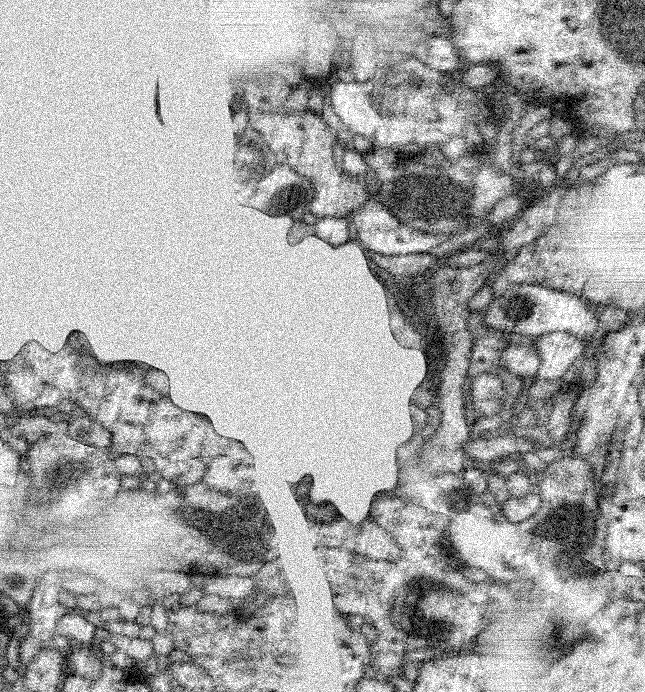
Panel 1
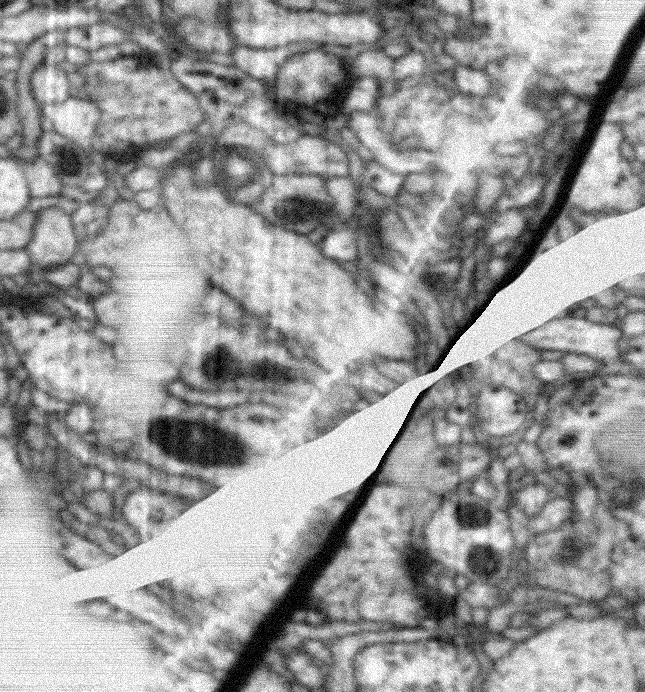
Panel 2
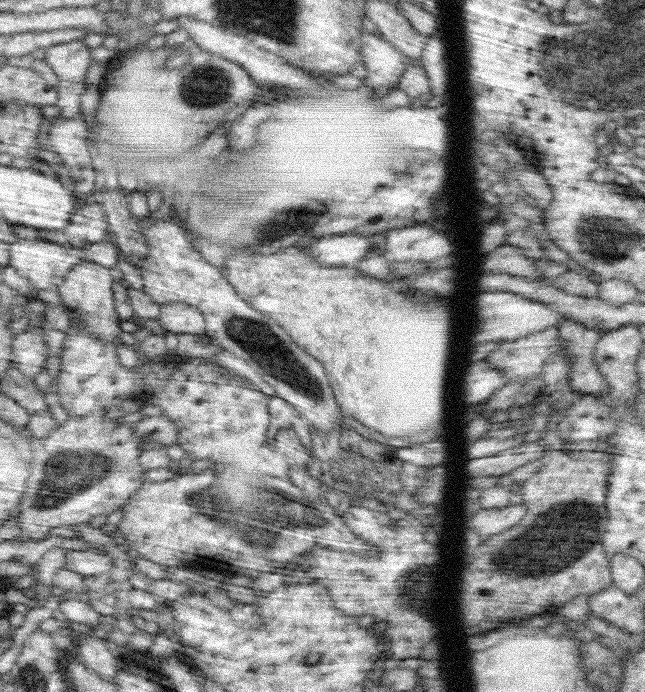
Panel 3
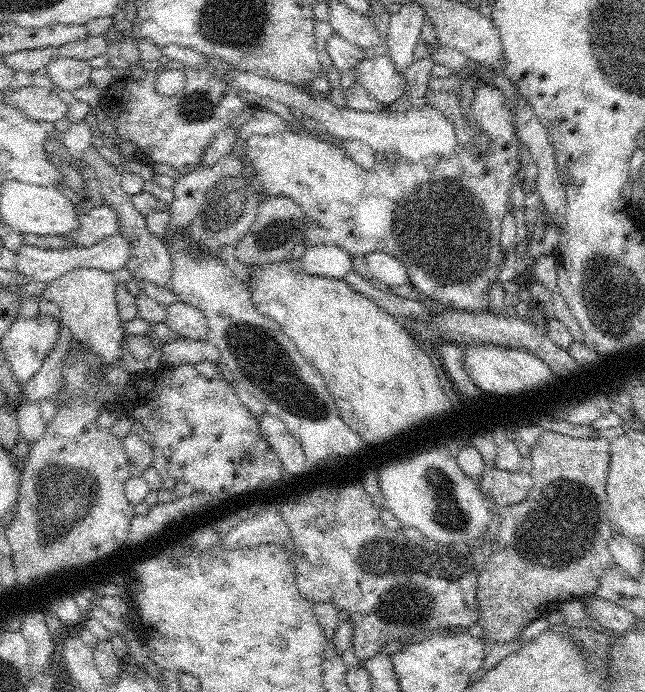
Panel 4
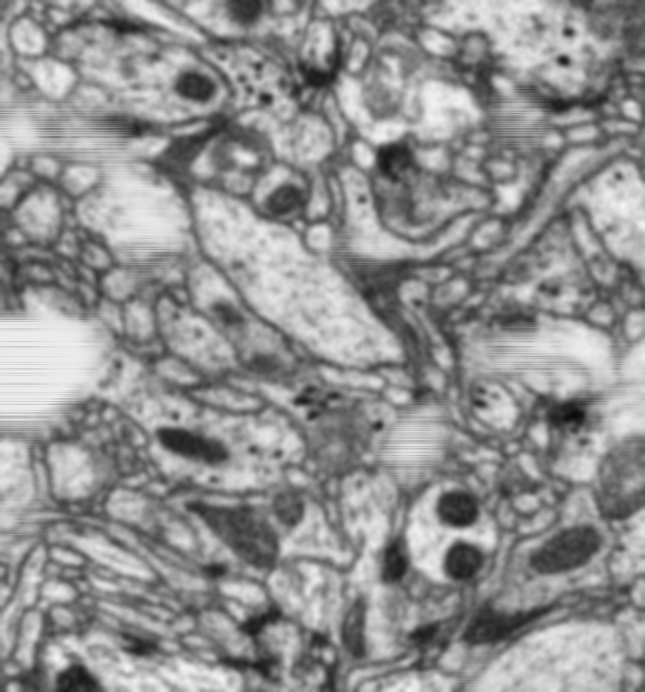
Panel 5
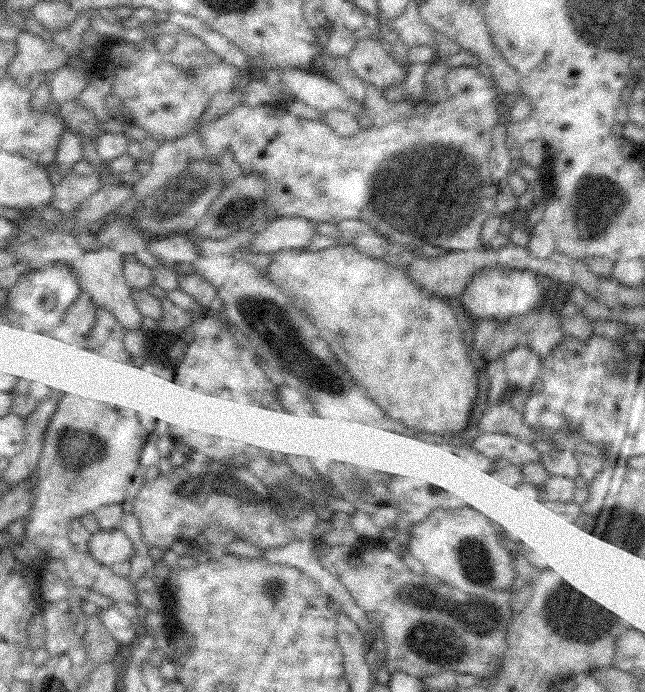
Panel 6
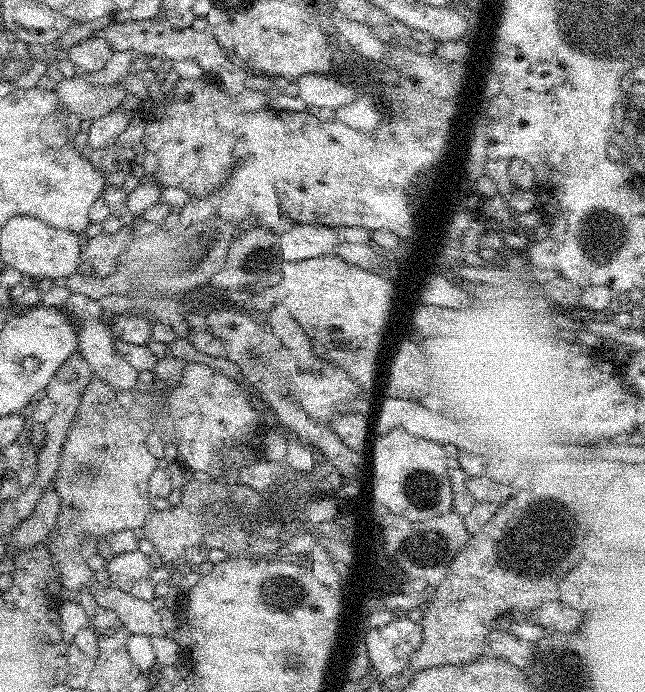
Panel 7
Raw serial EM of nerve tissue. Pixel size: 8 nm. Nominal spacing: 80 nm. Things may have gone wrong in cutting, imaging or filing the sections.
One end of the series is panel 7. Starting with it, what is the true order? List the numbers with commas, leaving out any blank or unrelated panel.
7, 6, 4, 3, 1, 5, 2

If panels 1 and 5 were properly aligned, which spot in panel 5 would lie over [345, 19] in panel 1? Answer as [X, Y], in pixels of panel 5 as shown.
[345, 7]

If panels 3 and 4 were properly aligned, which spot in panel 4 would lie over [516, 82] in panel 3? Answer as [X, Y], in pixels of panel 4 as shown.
[567, 54]

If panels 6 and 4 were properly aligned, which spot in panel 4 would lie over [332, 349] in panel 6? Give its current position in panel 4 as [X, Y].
[318, 378]

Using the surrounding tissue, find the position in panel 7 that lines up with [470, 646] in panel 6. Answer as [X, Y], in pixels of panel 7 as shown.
[405, 577]

